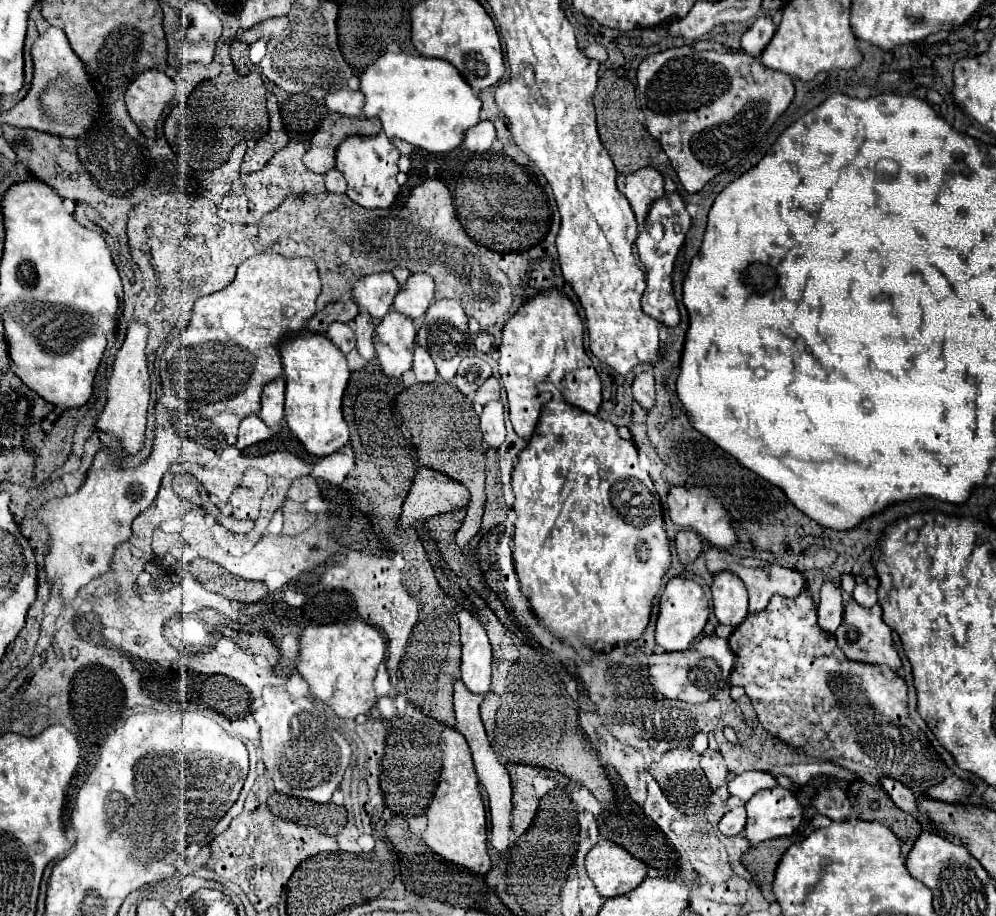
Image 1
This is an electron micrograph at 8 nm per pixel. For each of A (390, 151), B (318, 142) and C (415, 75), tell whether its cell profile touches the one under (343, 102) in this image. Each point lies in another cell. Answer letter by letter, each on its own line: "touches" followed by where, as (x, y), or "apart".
A: apart
B: touches (344, 114)
C: touches (364, 101)

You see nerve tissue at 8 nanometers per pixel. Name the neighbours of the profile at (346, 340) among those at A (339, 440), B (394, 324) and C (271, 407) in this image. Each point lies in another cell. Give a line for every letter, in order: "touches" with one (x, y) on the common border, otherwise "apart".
A: touches (334, 345)
B: apart
C: apart

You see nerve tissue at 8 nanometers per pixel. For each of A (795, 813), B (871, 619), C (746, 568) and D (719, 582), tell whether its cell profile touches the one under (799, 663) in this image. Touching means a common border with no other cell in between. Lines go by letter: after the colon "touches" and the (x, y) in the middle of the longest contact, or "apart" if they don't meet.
A: apart
B: touches (861, 662)
C: touches (779, 596)
D: touches (741, 622)

